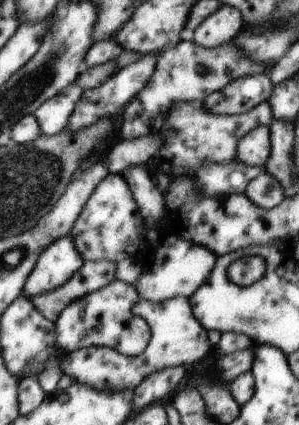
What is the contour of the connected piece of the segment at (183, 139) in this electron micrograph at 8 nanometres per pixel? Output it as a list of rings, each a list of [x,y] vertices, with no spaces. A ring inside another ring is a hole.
[[[204,101],[176,102],[166,116],[166,122],[162,126],[162,146],[158,156],[172,162],[174,166],[192,166],[200,168],[204,162],[226,164],[236,159],[236,141],[246,136],[252,128],[269,125],[274,120],[272,106],[268,102],[262,102],[249,112],[243,114],[224,115],[212,114],[204,108]]]

